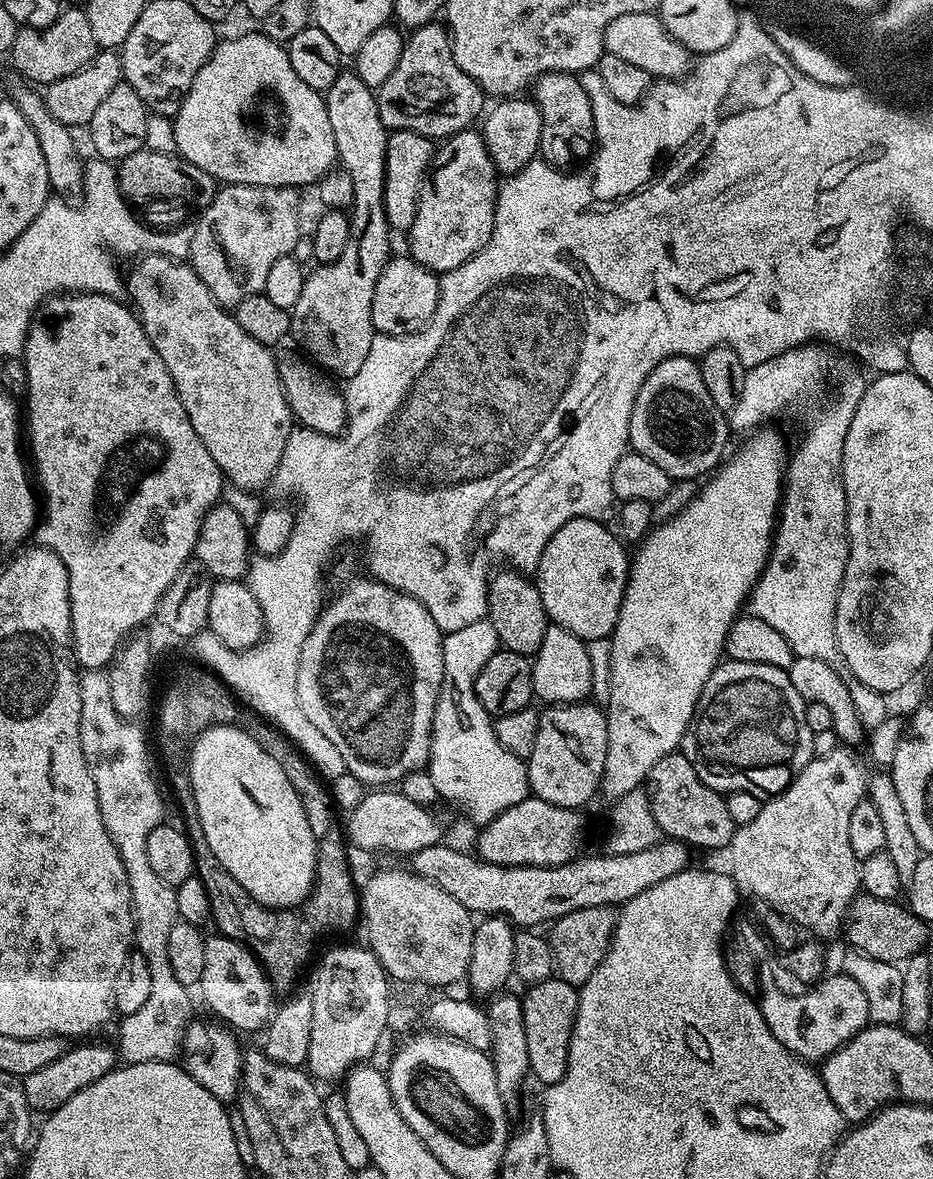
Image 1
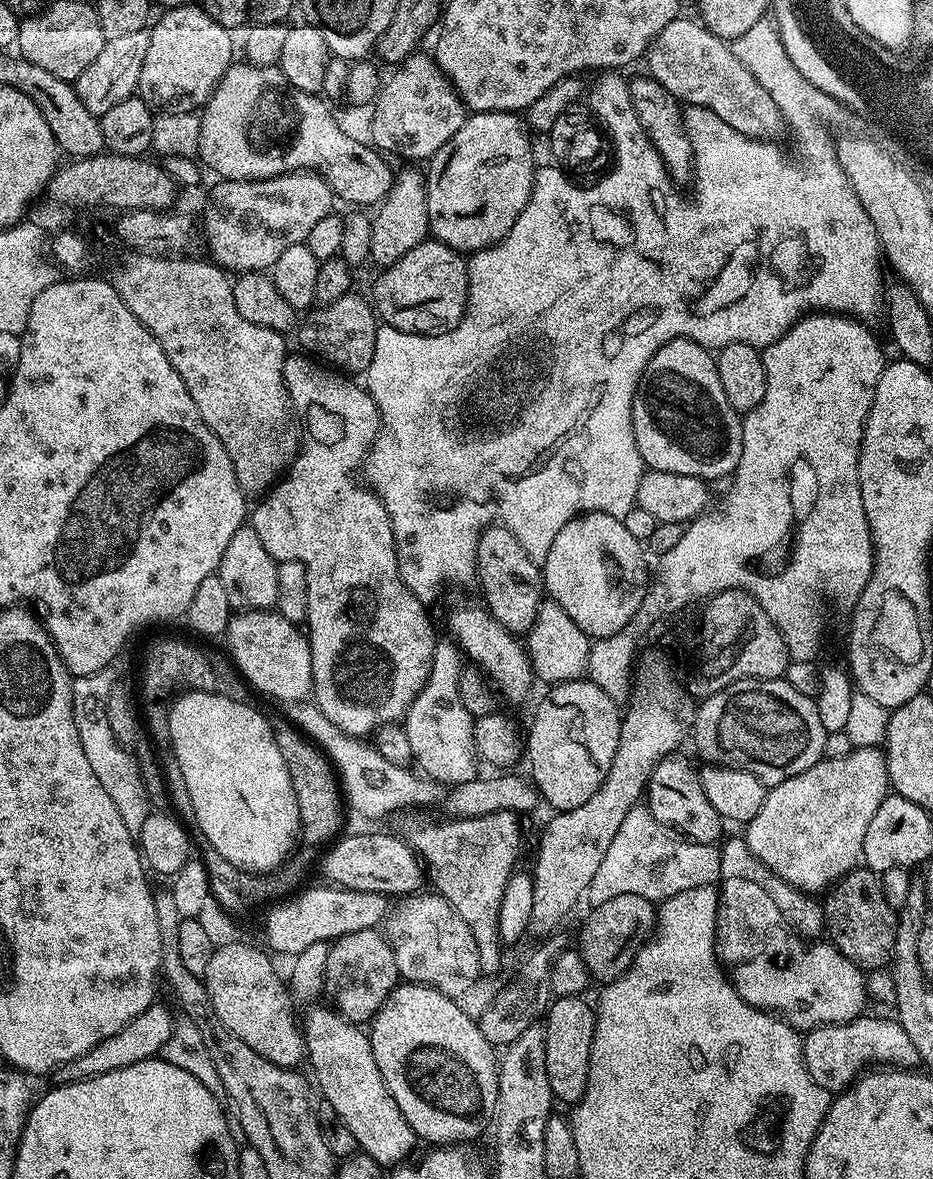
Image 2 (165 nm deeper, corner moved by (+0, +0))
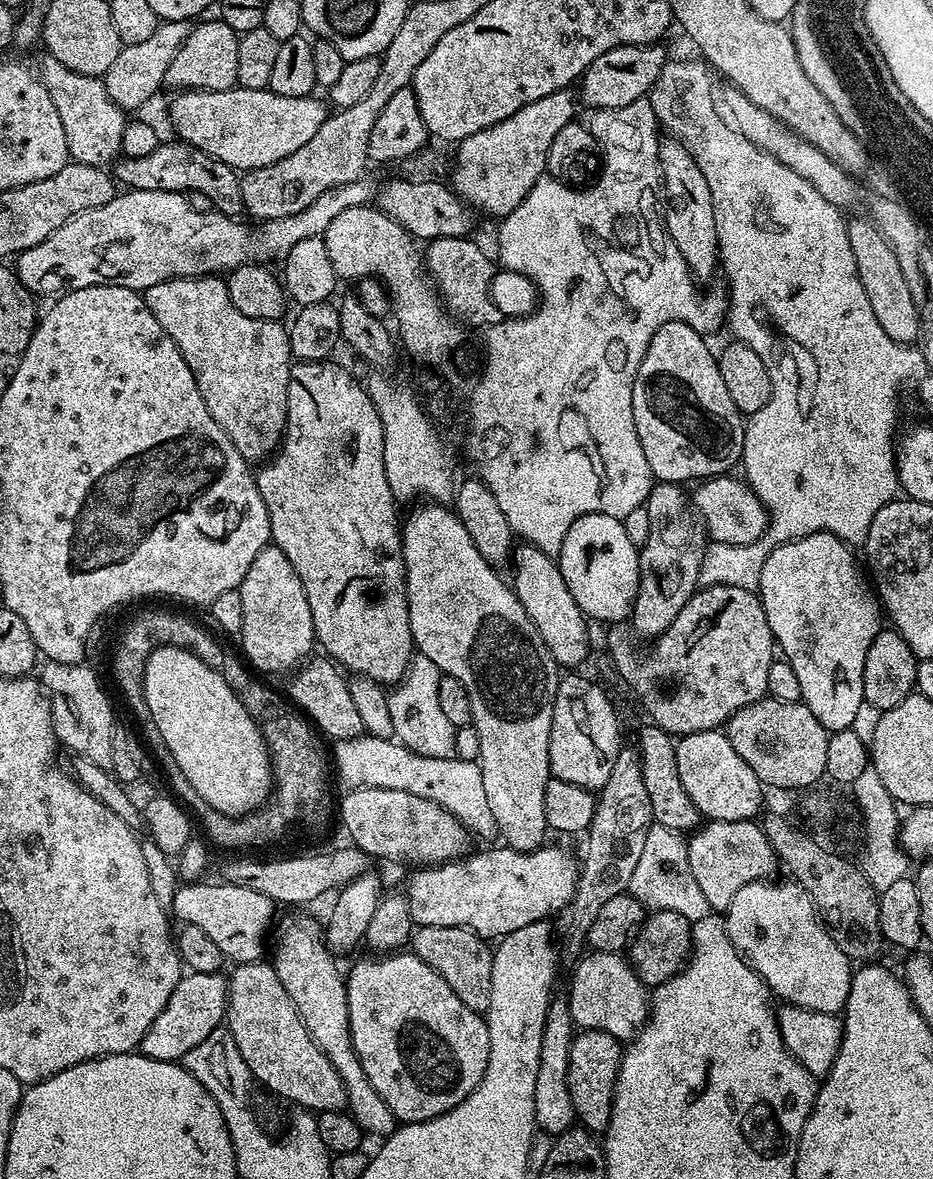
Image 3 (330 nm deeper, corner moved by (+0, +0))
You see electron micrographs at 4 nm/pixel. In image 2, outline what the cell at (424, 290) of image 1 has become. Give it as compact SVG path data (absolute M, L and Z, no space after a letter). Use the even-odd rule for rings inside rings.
M435 238L422 241L418 246L414 246L414 250L410 250L410 254L402 254L398 262L383 269L379 275L376 285L372 288L370 300L377 317L387 327L419 336L437 336L454 330L458 322L464 320L464 311L468 309L468 260L442 241Z

